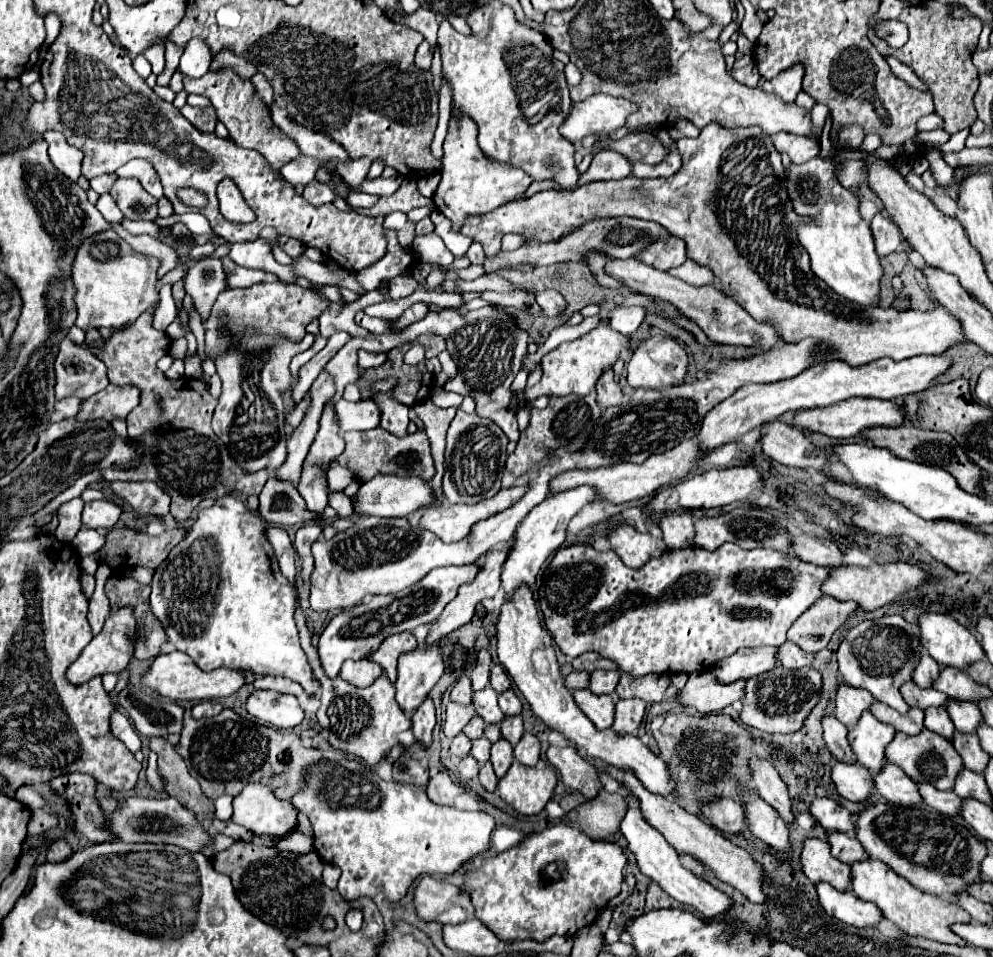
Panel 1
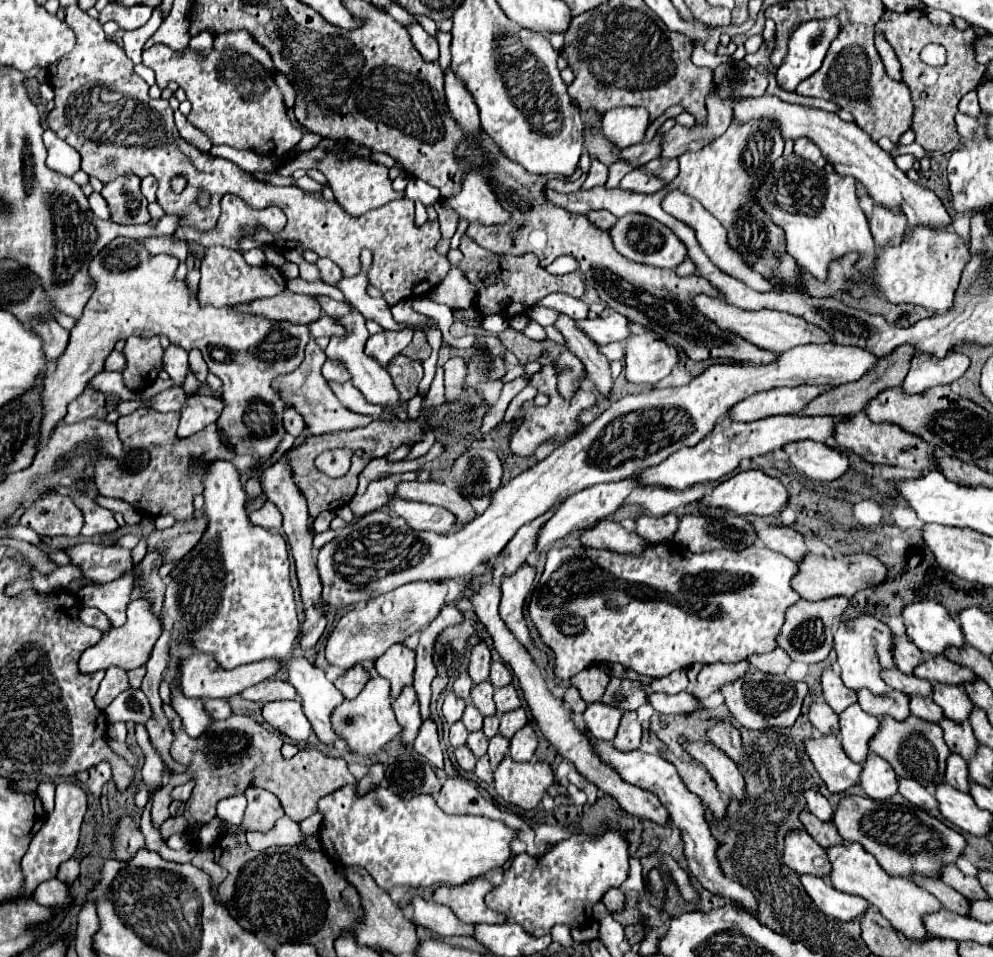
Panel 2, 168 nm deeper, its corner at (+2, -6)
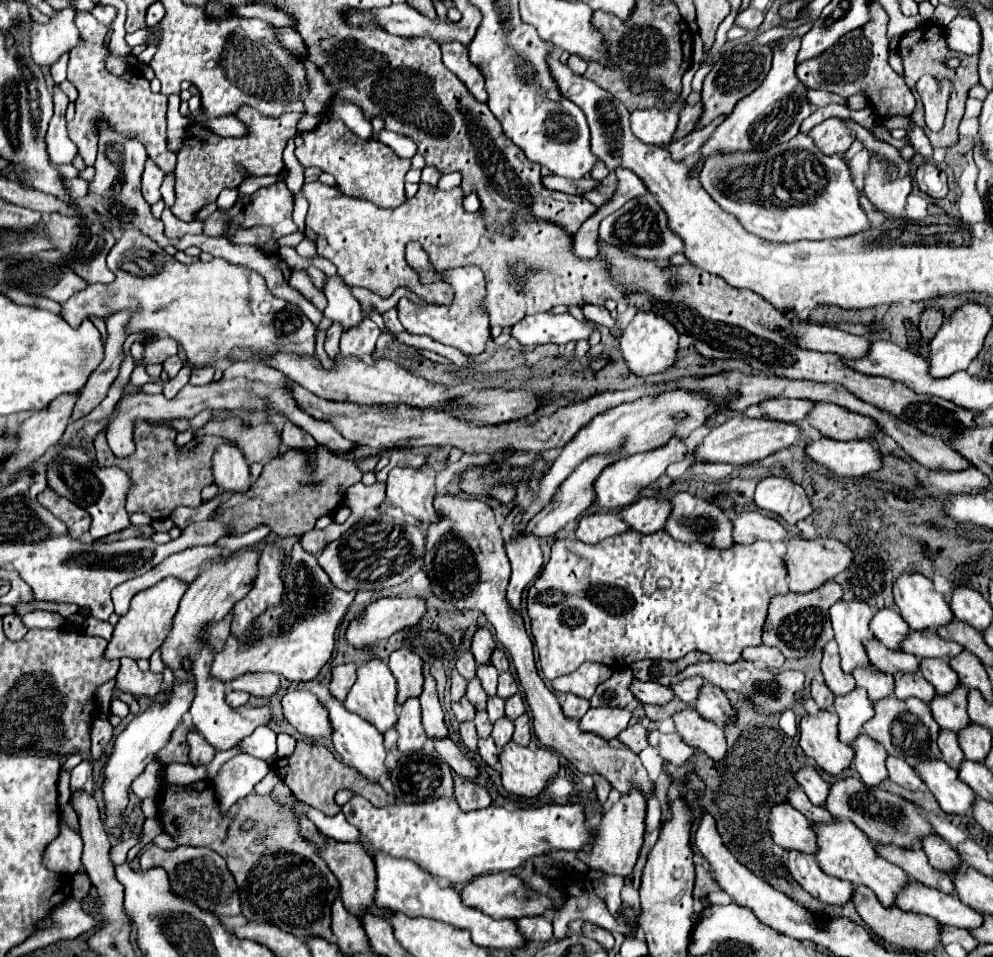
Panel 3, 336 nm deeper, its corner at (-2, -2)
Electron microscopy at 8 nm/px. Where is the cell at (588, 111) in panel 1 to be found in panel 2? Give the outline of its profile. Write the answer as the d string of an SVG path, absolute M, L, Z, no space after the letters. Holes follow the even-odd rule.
M644 107L612 109L602 117L602 133L622 149L640 143L650 127L650 113Z

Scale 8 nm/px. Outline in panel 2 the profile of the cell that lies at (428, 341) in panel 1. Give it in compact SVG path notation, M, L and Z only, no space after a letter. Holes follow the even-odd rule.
M396 355L390 361L388 373L390 373L390 377L392 377L392 381L404 401L418 395L418 383L422 381L422 375L424 375L420 361L412 361L410 357Z

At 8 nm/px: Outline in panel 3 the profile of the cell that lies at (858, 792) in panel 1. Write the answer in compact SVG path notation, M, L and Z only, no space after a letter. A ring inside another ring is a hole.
M834 709L808 713L800 721L800 747L818 767L834 777L852 765L854 749L838 739L838 715Z

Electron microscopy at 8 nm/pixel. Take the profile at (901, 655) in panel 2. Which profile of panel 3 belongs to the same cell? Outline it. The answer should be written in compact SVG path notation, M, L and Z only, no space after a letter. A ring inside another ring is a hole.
M898 609L876 611L870 629L872 629L874 637L892 651L902 651L900 643L910 635L910 627L904 623Z

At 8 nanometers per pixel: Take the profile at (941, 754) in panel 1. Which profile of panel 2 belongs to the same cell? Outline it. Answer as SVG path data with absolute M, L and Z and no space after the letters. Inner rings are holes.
M884 715L880 719L880 729L878 733L868 741L870 751L886 759L896 775L904 775L908 779L916 779L920 785L924 785L930 793L934 793L936 785L944 781L944 771L946 771L946 759L950 755L948 745L944 743L940 725L918 719L910 715L906 721L896 721L890 715Z

